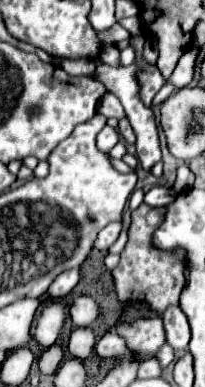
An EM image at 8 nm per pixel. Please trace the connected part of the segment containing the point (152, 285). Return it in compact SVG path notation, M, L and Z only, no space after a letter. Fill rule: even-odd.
M140 205L132 211L132 225L128 231L128 243L122 251L118 267L112 271L118 299L126 301L146 301L156 313L164 313L168 305L176 305L180 291L184 287L184 255L158 251L152 245L152 233L164 217L164 207Z

